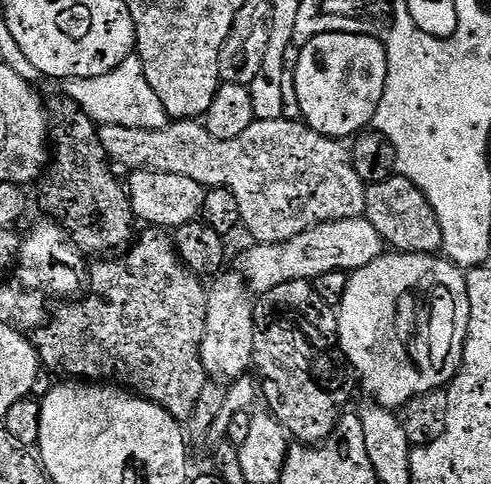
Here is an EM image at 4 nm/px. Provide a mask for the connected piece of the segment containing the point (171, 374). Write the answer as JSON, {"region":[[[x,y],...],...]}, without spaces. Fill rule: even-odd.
{"region":[[[147,231],[147,233],[138,238],[126,250],[123,265],[115,265],[111,269],[111,273],[115,276],[115,286],[108,293],[99,293],[96,297],[87,297],[84,301],[79,301],[76,305],[63,305],[55,313],[55,318],[48,320],[42,327],[36,328],[33,333],[35,342],[35,350],[39,353],[39,360],[42,368],[52,375],[58,375],[63,379],[78,379],[88,383],[106,383],[116,387],[122,387],[129,393],[134,393],[137,397],[143,397],[147,401],[151,401],[154,405],[160,405],[170,417],[176,419],[187,419],[192,416],[197,407],[197,401],[201,399],[201,391],[209,383],[209,378],[203,359],[201,357],[201,345],[203,336],[205,335],[205,327],[207,326],[207,294],[204,282],[196,277],[194,273],[187,268],[180,260],[179,254],[176,252],[174,240],[166,232],[163,231]]]}

